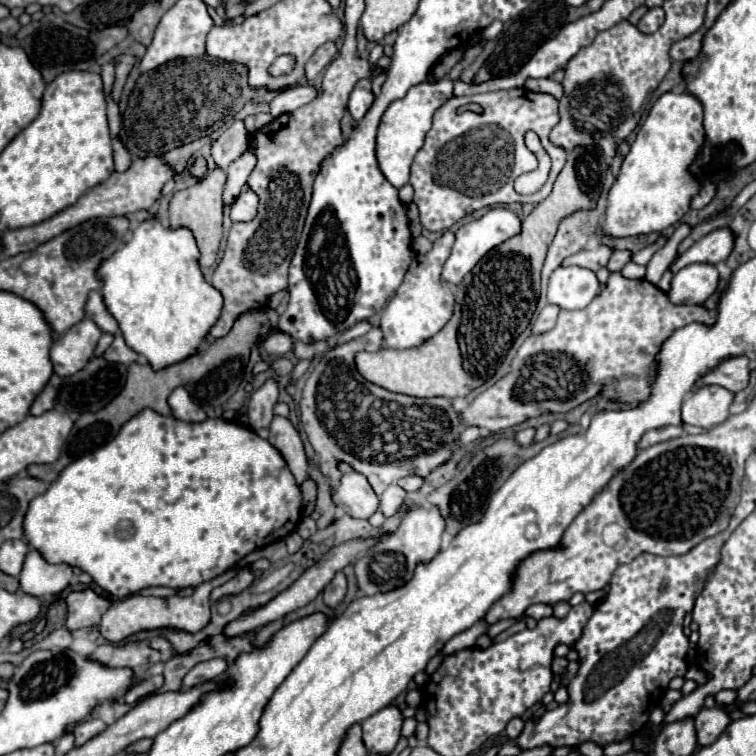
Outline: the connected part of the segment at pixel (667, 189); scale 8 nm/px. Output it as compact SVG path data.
M685 91L661 95L639 127L609 189L607 209L599 221L597 235L633 237L661 233L675 225L699 193L699 183L691 183L691 175L687 175L687 163L691 163L691 155L699 151L699 143L703 143L703 107L699 107L699 101L691 99Z

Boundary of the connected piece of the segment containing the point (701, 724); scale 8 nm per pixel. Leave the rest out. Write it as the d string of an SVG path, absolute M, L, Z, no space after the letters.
M703 707L695 715L695 729L697 729L697 743L701 747L715 743L715 739L725 731L727 723L731 723L727 711L723 707Z

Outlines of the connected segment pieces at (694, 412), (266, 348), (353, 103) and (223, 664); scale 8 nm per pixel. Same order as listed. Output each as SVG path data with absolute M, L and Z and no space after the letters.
M705 385L683 401L683 423L701 429L715 427L729 417L729 405L733 399L735 393L729 389L719 385Z
M273 331L271 335L267 335L267 337L259 343L259 349L261 349L263 355L279 357L279 355L291 351L291 337L287 337L285 333Z
M361 79L357 81L357 85L353 87L351 95L349 95L349 113L353 115L355 121L361 121L365 117L365 113L369 111L369 107L373 105L373 93L371 93L371 81L369 79Z
M209 659L209 661L203 661L199 665L195 665L183 679L183 687L185 689L191 689L191 687L197 687L201 683L207 683L207 681L213 681L217 677L221 677L227 669L227 661L225 659Z

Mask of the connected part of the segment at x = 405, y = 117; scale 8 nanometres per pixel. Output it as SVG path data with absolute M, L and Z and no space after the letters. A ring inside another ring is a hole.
M441 79L435 83L425 81L425 83L411 87L403 99L393 101L387 107L387 111L383 113L383 119L381 119L379 131L377 131L375 155L377 155L381 173L393 187L399 189L409 181L409 167L411 167L413 157L419 151L419 147L423 147L423 139L425 139L427 131L431 129L431 117L451 97L453 97L453 81L451 79Z

